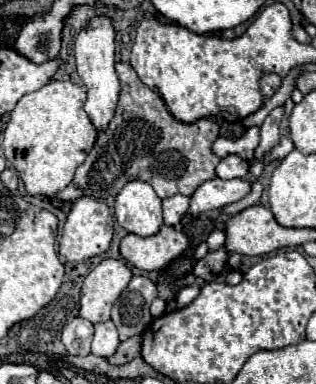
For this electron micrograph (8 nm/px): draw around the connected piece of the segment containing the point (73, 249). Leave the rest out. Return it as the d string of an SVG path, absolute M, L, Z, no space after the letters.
M93 197L77 199L75 205L71 207L69 215L67 215L65 225L63 225L63 235L61 235L61 241L59 241L59 255L65 257L65 261L79 263L79 261L85 261L89 257L105 253L111 245L113 223L115 221L113 221L111 209L105 203L101 203Z

